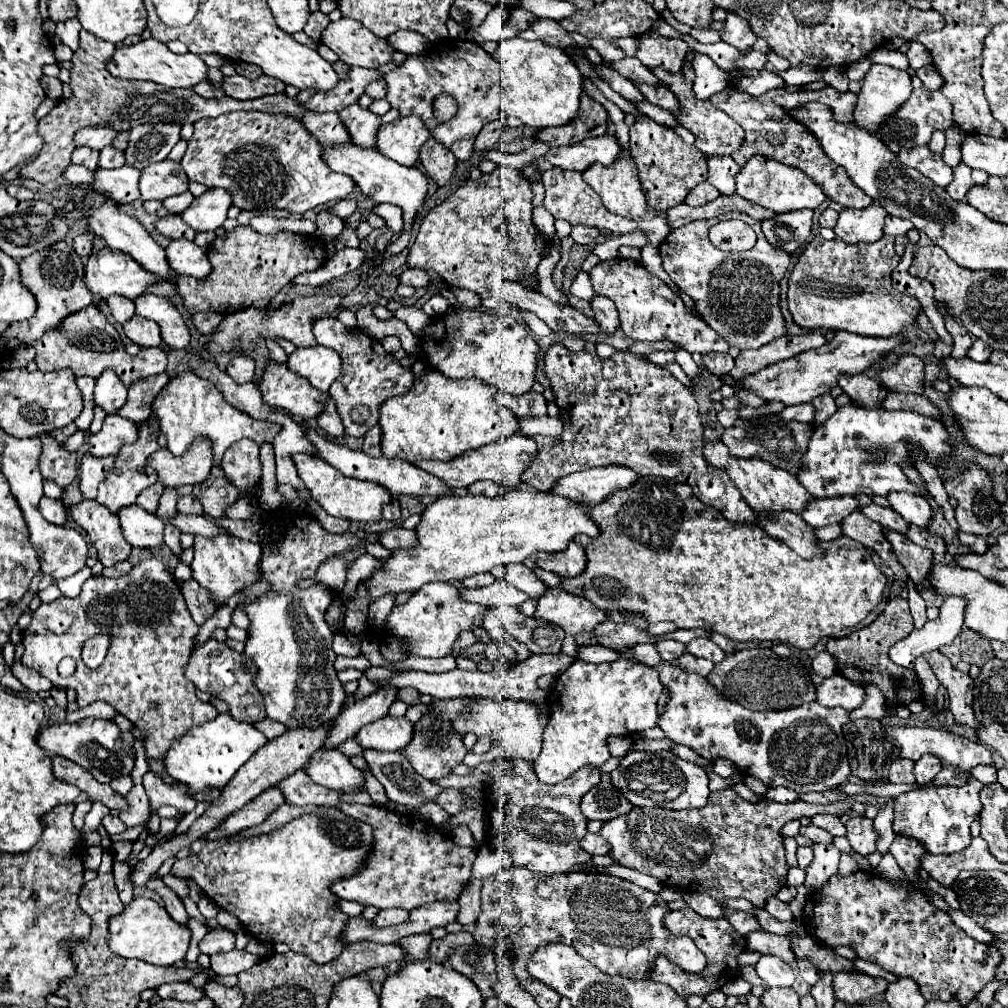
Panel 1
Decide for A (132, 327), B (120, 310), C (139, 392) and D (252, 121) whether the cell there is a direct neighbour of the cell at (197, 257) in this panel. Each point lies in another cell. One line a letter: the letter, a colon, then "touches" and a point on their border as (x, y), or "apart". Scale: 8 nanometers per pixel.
A: apart
B: apart
C: apart
D: apart

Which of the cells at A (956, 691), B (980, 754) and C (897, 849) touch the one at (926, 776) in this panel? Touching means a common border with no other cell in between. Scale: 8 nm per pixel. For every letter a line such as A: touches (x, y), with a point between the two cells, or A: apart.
A: apart
B: touches (932, 754)
C: apart

